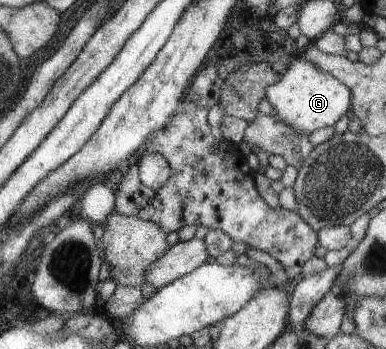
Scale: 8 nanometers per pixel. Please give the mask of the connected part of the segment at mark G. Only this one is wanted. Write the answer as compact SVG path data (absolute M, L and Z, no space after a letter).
M294 57L281 77L266 89L265 98L276 110L276 116L289 127L298 133L312 133L318 128L333 126L346 114L350 106L350 93L349 88L331 74Z

